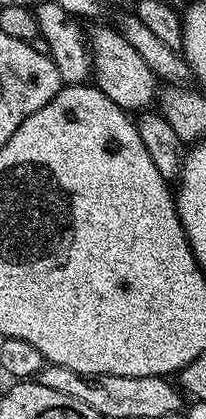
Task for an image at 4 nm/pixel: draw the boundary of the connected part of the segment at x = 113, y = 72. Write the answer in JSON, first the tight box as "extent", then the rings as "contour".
{"extent":[86,22,158,114],"contour":[[[104,22],[93,23],[86,32],[88,53],[92,55],[95,87],[100,88],[102,94],[110,98],[110,102],[114,102],[129,114],[151,109],[158,96],[156,75],[152,73],[150,66],[146,66],[146,61],[139,56],[138,50],[134,50],[134,46],[130,46],[130,42],[126,42],[126,38],[122,38],[122,34],[115,27],[108,25],[107,28],[100,23]]]}

